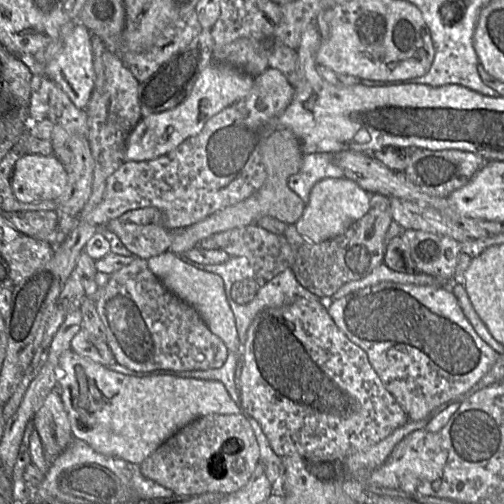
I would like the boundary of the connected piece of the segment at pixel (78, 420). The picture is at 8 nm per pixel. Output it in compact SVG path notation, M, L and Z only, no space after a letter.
M67 350L59 357L56 368L57 389L65 408L74 439L85 441L94 450L133 464L140 464L162 443L192 421L209 414L241 413L223 383L215 380L181 378L173 375L132 376L115 372L105 364Z

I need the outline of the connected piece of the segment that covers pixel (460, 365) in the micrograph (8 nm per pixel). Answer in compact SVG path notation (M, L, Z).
M385 281L349 293L328 305L335 324L366 352L383 386L403 408L408 420L422 420L440 405L463 396L488 373L499 357L476 333L453 292L445 287Z

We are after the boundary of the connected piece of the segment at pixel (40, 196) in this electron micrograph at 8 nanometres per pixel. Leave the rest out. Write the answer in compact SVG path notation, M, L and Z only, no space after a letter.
M27 154L17 162L11 185L22 203L58 200L66 189L67 173L53 154Z

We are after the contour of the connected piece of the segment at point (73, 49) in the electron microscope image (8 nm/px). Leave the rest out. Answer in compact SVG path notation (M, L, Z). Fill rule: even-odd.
M76 22L70 34L65 37L61 51L45 65L43 73L65 92L78 109L87 107L94 89L95 71L91 37L90 30Z

